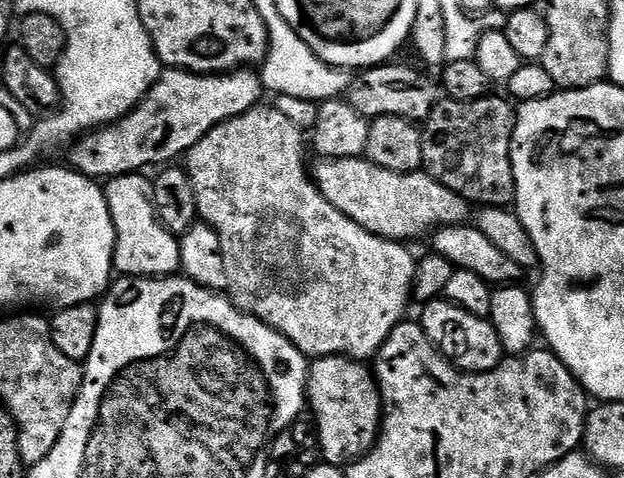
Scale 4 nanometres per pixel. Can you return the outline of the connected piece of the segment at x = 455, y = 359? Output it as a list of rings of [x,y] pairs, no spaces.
[[[444,298],[430,300],[419,317],[421,329],[427,334],[434,348],[462,372],[490,372],[503,359],[503,349],[499,342],[499,334],[492,324],[483,316],[476,316],[459,306],[450,304]]]

